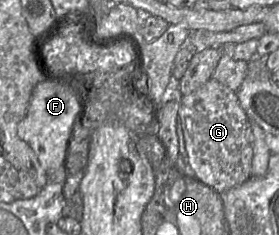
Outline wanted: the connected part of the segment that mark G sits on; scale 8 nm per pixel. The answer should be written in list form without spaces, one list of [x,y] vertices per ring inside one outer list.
[[[211,78],[202,87],[180,99],[178,118],[188,161],[197,180],[222,193],[251,177],[252,123],[240,106],[235,91]]]

